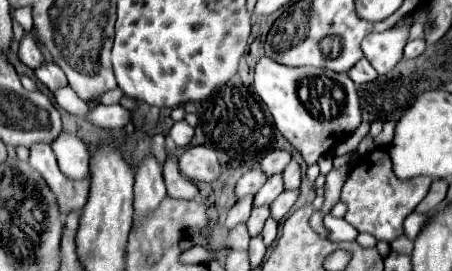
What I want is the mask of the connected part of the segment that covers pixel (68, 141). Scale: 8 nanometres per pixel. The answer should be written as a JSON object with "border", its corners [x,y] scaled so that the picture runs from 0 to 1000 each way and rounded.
{"border":[[[137,483],[111,528],[111,542],[115,542],[115,557],[128,587],[133,631],[142,631],[142,646],[150,646],[155,661],[190,661],[195,653],[199,565],[195,565],[190,528],[173,498]]]}

